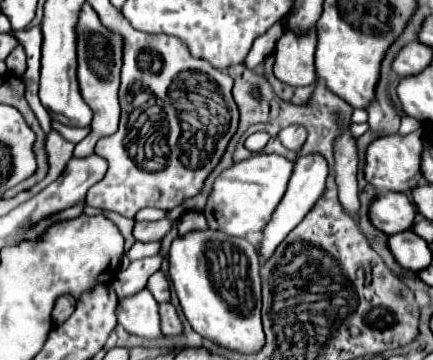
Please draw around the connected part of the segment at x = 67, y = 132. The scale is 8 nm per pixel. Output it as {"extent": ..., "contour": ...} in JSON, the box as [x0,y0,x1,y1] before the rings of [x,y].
{"extent":[51,123,87,143],"contour":[[[51,123],[51,127],[55,127],[67,141],[71,141],[71,143],[79,143],[83,137],[87,137],[85,135],[85,129],[73,129],[73,127],[65,127],[65,125],[61,125],[61,123]]]}

